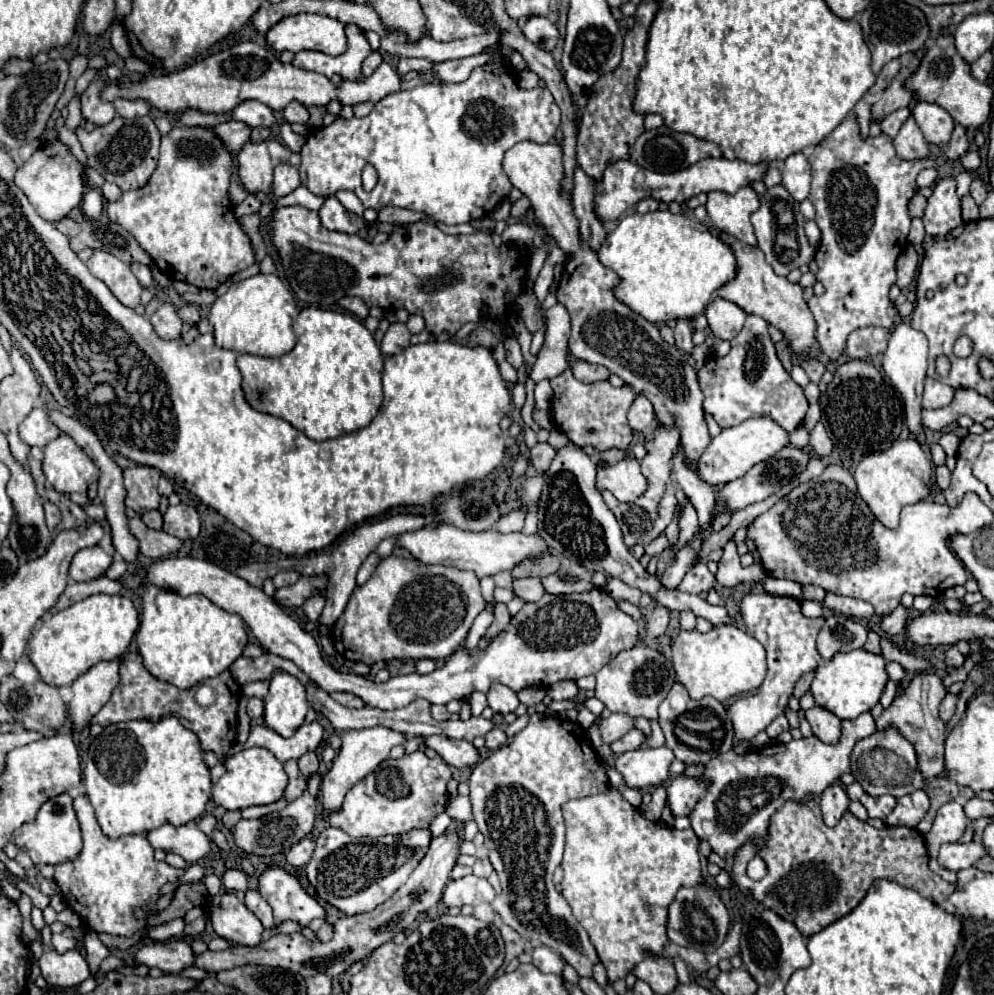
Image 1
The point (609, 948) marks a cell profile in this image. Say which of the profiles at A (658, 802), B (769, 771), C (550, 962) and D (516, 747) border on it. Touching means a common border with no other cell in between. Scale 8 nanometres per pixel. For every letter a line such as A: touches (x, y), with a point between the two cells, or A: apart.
A: touches (646, 817)
B: touches (694, 833)
C: apart
D: touches (563, 817)

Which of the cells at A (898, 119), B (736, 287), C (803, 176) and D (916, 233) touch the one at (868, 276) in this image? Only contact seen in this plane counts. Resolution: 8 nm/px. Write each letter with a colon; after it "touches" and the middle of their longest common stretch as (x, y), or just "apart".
A: touches (887, 135)
B: touches (814, 322)
C: touches (811, 177)
D: touches (908, 231)

